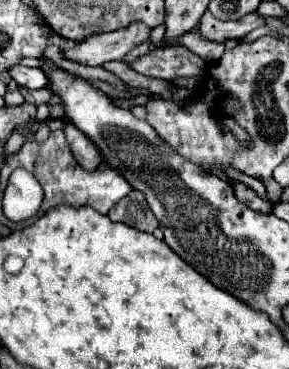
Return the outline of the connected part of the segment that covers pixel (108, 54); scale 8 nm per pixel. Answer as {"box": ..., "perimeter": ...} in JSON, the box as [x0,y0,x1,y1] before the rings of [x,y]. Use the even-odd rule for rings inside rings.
{"box":[63,22,151,66],"perimeter":[[[131,22],[125,28],[113,32],[101,32],[99,36],[89,36],[81,46],[75,50],[63,52],[69,60],[87,64],[87,66],[101,66],[109,60],[123,60],[133,48],[147,42],[151,36],[151,28],[143,22]]]}

